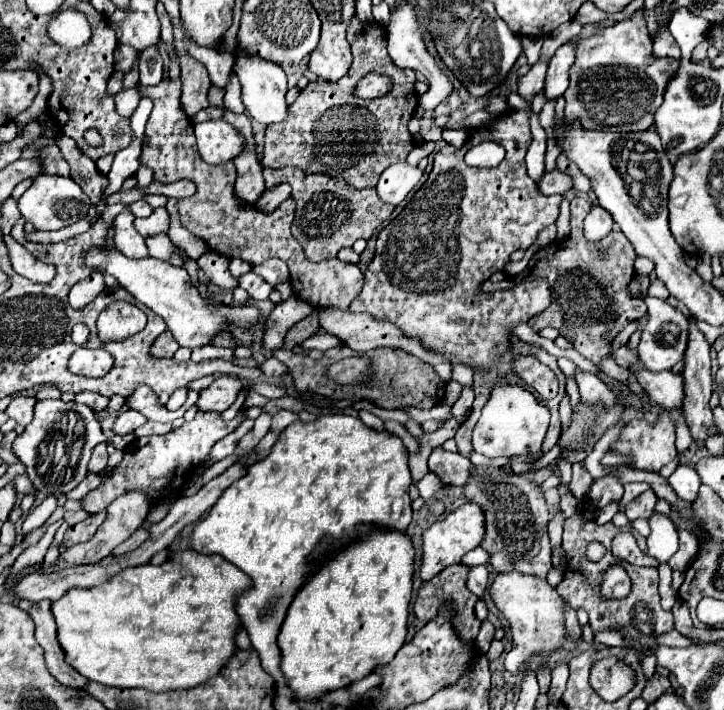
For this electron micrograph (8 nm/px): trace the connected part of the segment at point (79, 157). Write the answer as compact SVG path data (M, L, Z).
M61 134L57 138L57 146L63 152L63 158L69 162L71 168L71 178L83 188L83 192L91 198L91 204L97 204L101 200L103 190L107 188L107 176L99 174L95 168L95 162L87 158L81 150L77 150L75 140Z

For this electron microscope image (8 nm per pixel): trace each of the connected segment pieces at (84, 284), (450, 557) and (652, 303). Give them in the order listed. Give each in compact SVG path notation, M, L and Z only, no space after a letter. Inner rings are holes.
M93 272L91 276L87 276L85 280L77 282L71 290L69 290L69 304L73 308L85 308L89 302L95 300L97 294L101 294L105 290L103 284L103 274L101 272Z
M467 502L459 506L457 510L453 510L451 514L445 514L443 520L433 522L421 536L421 544L423 544L421 570L419 570L421 580L423 582L431 580L435 574L439 574L449 564L459 564L463 554L467 554L469 550L481 544L483 534L485 534L485 516L483 516L483 510L475 502Z
M647 296L645 304L649 308L649 320L647 320L645 328L641 330L641 340L637 346L639 358L647 370L653 370L653 372L669 370L679 360L683 360L683 354L687 348L687 318L677 308L669 306L665 300Z

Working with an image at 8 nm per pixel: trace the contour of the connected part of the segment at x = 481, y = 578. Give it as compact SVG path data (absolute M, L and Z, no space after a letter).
M475 566L469 570L467 574L467 588L475 594L475 596L483 596L489 588L489 574L485 566Z

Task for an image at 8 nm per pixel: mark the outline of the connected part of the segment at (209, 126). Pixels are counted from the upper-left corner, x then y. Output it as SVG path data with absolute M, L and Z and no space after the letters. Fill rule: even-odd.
M207 120L195 124L199 154L209 164L223 164L245 150L243 134L225 120Z

